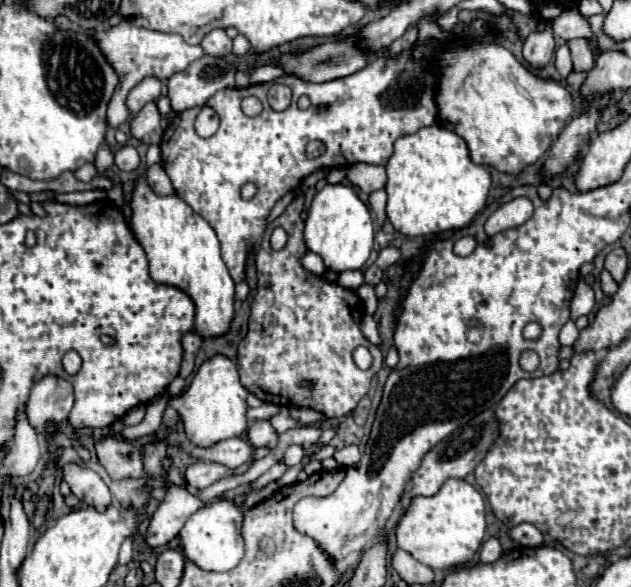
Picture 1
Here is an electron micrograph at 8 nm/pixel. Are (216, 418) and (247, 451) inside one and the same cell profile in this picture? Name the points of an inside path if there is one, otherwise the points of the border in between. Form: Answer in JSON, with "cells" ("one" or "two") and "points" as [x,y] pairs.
{"cells":"two","points":[[195,447],[211,448],[214,444],[222,442],[222,440],[246,436]]}

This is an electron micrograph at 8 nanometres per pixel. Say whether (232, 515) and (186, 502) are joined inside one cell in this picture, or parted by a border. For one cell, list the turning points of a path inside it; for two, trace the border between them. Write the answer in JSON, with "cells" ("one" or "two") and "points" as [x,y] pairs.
{"cells":"two","points":[[179,536],[180,530],[186,525],[190,516],[195,514],[200,508],[207,506],[207,503]]}

